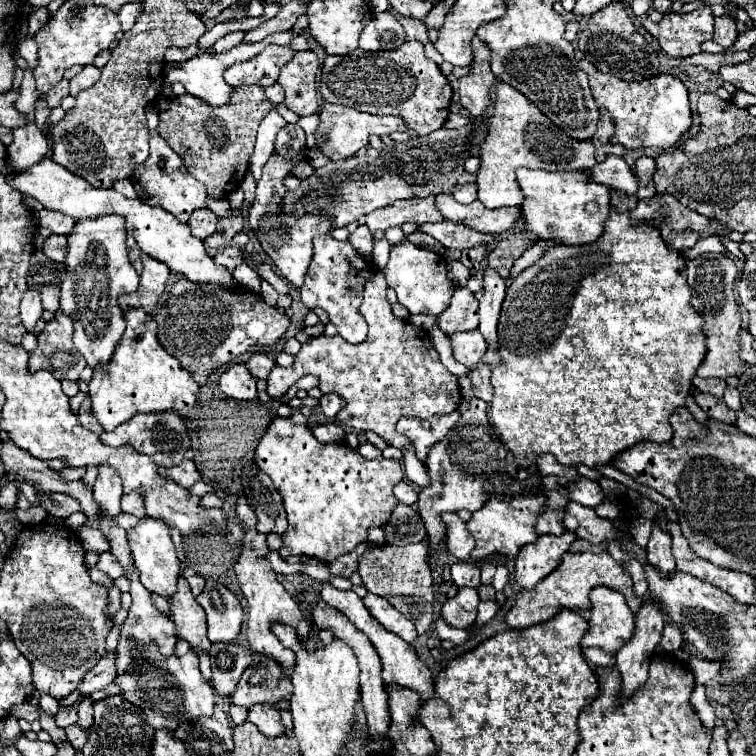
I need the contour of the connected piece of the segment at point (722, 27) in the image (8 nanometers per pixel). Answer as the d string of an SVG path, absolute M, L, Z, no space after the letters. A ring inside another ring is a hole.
M714 16L714 42L728 48L738 36L736 22L730 16Z

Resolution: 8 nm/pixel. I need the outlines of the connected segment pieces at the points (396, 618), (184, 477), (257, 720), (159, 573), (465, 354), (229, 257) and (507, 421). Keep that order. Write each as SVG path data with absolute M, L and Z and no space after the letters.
M366 594L364 596L364 606L370 610L370 614L390 632L398 634L400 638L404 638L406 642L414 642L416 628L412 626L412 622L408 618L404 618L404 614L400 614L390 602L386 602L386 598L376 596L376 594Z
M182 460L178 466L174 468L160 468L162 476L170 476L176 484L184 486L184 488L192 488L194 482L200 480L200 472L196 470L196 464L192 460Z
M252 706L248 710L248 722L256 724L258 730L268 736L268 738L278 738L280 734L284 734L286 726L282 724L280 718L280 708L268 708L268 706Z
M142 518L134 526L134 530L130 530L126 534L128 534L134 564L136 564L138 572L140 572L140 582L144 584L144 588L150 590L150 592L156 592L156 594L160 594L164 598L172 596L176 592L176 578L180 574L180 562L178 562L174 544L170 540L170 528L160 520Z
M478 330L452 334L450 340L452 340L452 348L454 348L454 358L468 368L474 368L486 352L486 342Z
M227 246L216 252L216 264L226 264L226 268L233 272L243 262L242 251L236 246Z
M612 210L606 230L600 240L586 244L586 246L560 246L550 248L540 262L534 266L522 270L506 290L506 298L502 304L502 314L498 322L498 340L500 340L500 354L502 364L492 366L492 386L494 386L494 398L490 402L490 424L496 428L501 441L510 448L510 452L516 456L520 468L534 466L538 456L544 452L550 452L558 458L560 464L566 466L578 466L584 464L588 468L606 466L612 464L624 450L632 448L638 442L650 440L650 442L670 442L672 440L672 426L668 418L672 416L672 410L686 404L686 396L692 388L692 378L696 376L696 368L700 366L704 354L706 354L706 338L702 332L704 320L696 310L690 306L690 286L686 282L686 260L680 256L680 252L670 250L664 240L660 238L660 232L648 224L642 222L638 226L632 226L630 214L618 214Z

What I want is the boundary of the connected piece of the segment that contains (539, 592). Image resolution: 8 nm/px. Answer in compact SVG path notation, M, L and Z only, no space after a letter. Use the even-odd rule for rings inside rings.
M566 552L562 556L560 566L548 574L542 582L538 582L538 586L534 590L522 590L516 594L514 606L508 610L504 622L508 624L508 628L528 628L534 626L538 622L544 622L548 618L552 618L558 608L570 608L570 610L590 610L590 590L594 586L608 586L620 594L624 594L626 604L630 606L630 610L634 614L638 614L640 606L642 606L642 598L636 598L632 594L632 580L630 576L622 570L622 564L616 562L608 552L600 552L600 554L592 554L592 552L582 552L582 554L570 554Z

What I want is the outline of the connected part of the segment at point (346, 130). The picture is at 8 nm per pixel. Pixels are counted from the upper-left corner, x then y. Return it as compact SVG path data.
M324 102L322 110L320 110L320 126L316 130L316 144L332 162L340 162L340 160L346 160L348 156L356 154L360 148L368 148L370 136L386 136L396 130L408 132L408 126L400 116L374 116L374 114L360 112L356 108Z

